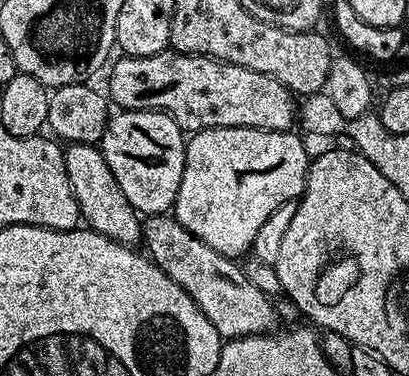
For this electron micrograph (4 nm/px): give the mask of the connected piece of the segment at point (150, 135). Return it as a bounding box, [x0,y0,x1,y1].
[99,110,186,215]

